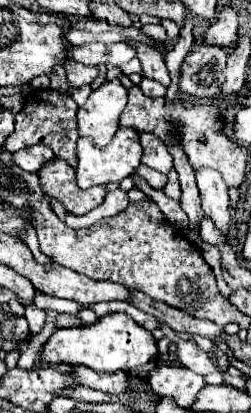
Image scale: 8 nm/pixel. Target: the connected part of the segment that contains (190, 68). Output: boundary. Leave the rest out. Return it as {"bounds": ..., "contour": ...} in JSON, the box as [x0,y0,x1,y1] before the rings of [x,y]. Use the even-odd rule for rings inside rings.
{"bounds":[179,42,227,98],"contour":[[[207,42],[193,44],[193,50],[185,56],[181,64],[181,80],[179,90],[191,98],[217,98],[221,94],[221,86],[225,84],[225,64],[227,64],[227,48]]]}

